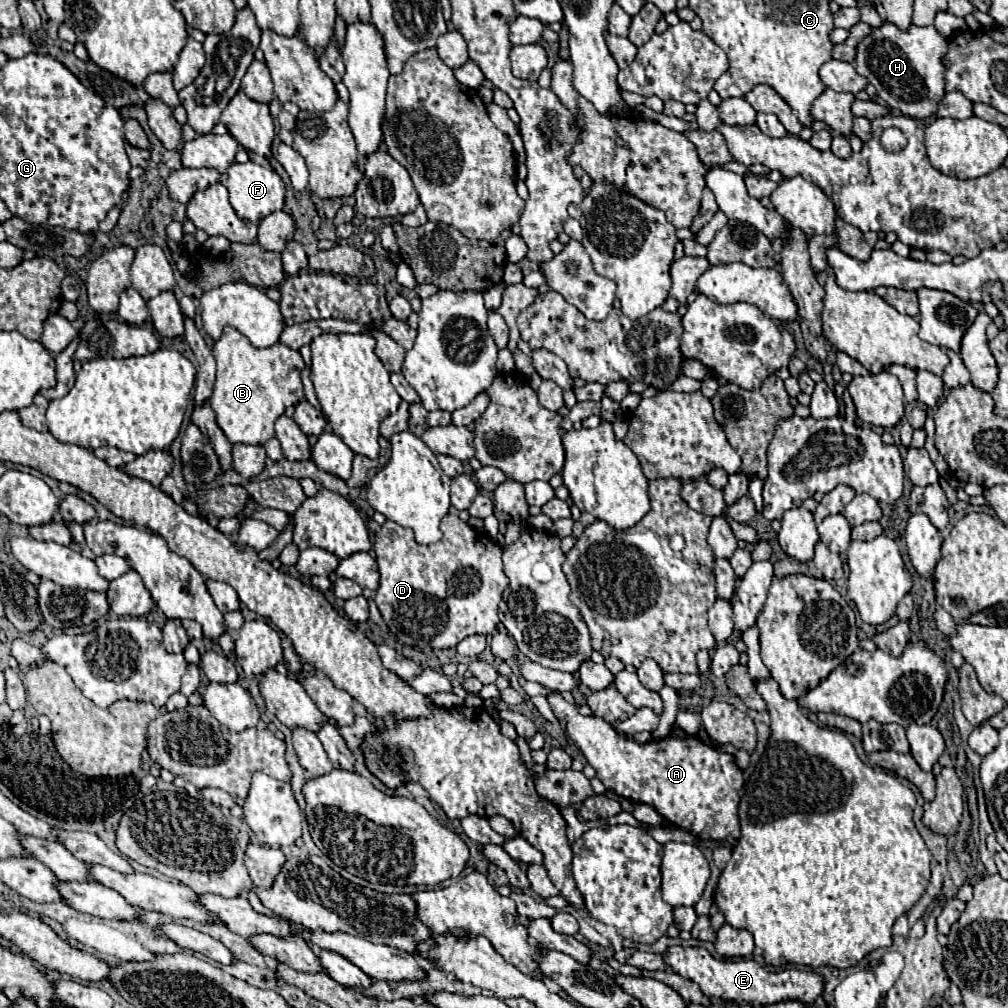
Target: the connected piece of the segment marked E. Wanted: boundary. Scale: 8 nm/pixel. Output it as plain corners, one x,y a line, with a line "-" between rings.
669,946
663,952
665,964
679,976
693,980
701,992
709,998
717,1000
731,1000
731,1002
747,1002
747,1004
775,1004
781,1000
801,1000
803,1004
811,1004
823,992
823,980
815,972
803,972
797,968
769,972
753,958
739,958
739,960
717,960
701,946

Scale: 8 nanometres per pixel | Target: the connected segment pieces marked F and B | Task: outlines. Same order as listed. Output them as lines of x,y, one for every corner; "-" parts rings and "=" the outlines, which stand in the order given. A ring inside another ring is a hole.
247,162
247,164
231,164
227,170
227,182
225,182
227,190
229,190
229,202
235,208
235,212
253,222
259,224
265,216
277,212
283,208
283,198
285,198
285,184
281,180
281,176
273,170
273,168
265,168
259,166
255,162
=
227,326
213,346
213,356
217,360
217,380
211,394
211,408
215,410
217,424
231,444
265,444
275,436
273,426
285,414
285,408
305,398
301,384
305,362
301,354
285,348
281,342
269,348
253,348
237,328

